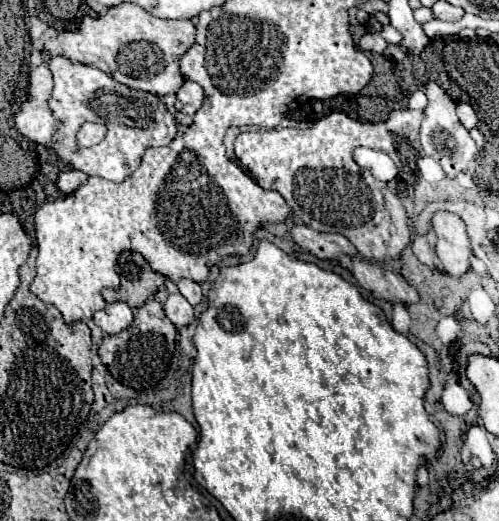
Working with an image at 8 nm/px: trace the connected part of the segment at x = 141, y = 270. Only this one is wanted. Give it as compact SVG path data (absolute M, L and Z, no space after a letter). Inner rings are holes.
M121 253L117 259L117 273L121 277L121 289L105 289L101 295L107 303L125 301L131 309L141 307L153 293L165 287L165 277L153 273L147 261L139 253Z

